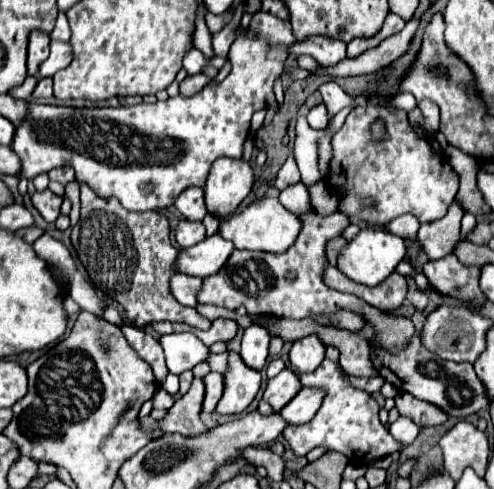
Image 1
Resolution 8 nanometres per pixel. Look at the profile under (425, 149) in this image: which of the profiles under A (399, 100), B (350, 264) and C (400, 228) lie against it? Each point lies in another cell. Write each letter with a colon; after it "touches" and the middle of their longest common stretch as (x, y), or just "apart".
A: touches (395, 108)
B: touches (378, 225)
C: touches (402, 215)

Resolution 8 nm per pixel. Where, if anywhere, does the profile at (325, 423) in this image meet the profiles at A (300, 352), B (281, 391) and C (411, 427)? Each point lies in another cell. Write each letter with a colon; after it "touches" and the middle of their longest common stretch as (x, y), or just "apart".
A: touches (314, 369)
B: touches (299, 381)
C: touches (395, 437)

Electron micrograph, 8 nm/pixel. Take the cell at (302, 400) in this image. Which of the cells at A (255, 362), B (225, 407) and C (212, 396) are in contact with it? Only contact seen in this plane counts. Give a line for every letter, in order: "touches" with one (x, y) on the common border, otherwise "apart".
A: apart
B: apart
C: apart

